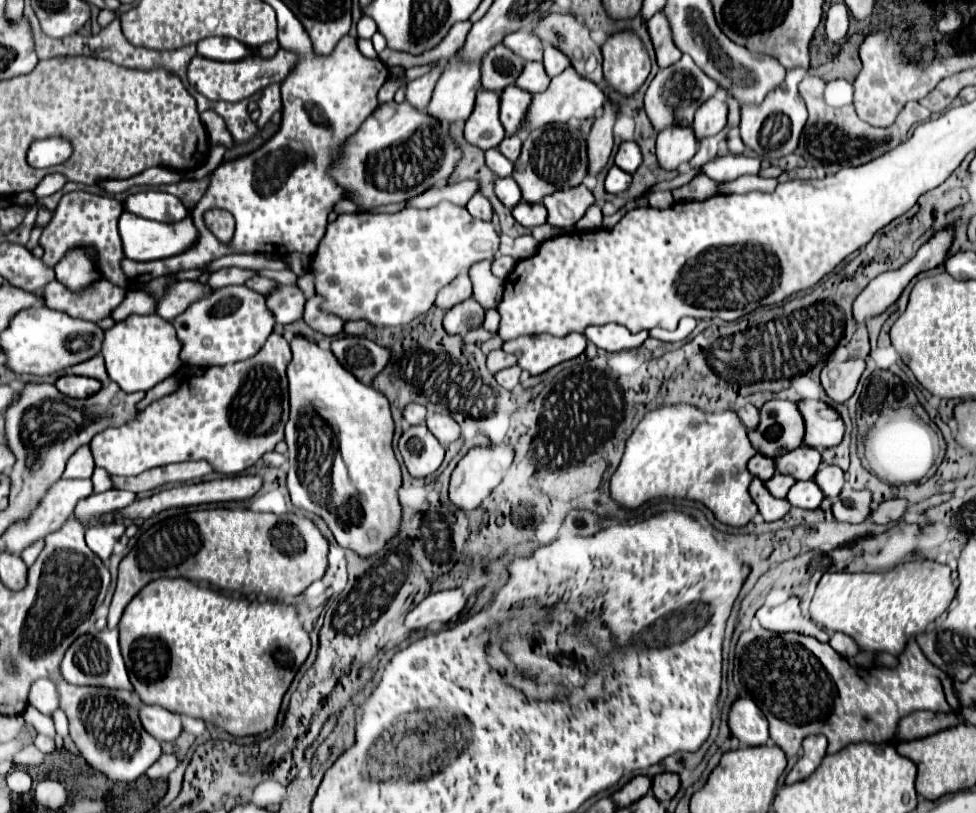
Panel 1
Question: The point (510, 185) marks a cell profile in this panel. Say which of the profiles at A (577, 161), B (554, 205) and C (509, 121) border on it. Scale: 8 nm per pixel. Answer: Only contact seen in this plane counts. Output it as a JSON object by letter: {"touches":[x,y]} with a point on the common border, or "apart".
{"A":{"touches":[518,187]},"B":"apart","C":"apart"}

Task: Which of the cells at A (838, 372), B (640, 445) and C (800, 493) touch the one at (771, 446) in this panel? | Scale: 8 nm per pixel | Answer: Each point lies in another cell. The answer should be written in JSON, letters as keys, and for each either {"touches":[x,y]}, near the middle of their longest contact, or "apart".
{"A":"apart","B":{"touches":[750,442]},"C":"apart"}

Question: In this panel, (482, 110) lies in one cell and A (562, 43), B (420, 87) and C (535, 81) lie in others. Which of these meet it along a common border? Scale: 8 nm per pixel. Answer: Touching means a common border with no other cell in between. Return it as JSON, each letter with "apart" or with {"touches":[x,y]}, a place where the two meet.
{"A":"apart","B":"apart","C":"apart"}

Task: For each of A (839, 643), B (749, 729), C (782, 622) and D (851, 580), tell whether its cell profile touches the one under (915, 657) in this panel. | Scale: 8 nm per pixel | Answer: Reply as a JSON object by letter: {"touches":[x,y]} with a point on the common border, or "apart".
{"A":{"touches":[837,652]},"B":{"touches":[762,713]},"C":{"touches":[770,629]},"D":{"touches":[859,666]}}

